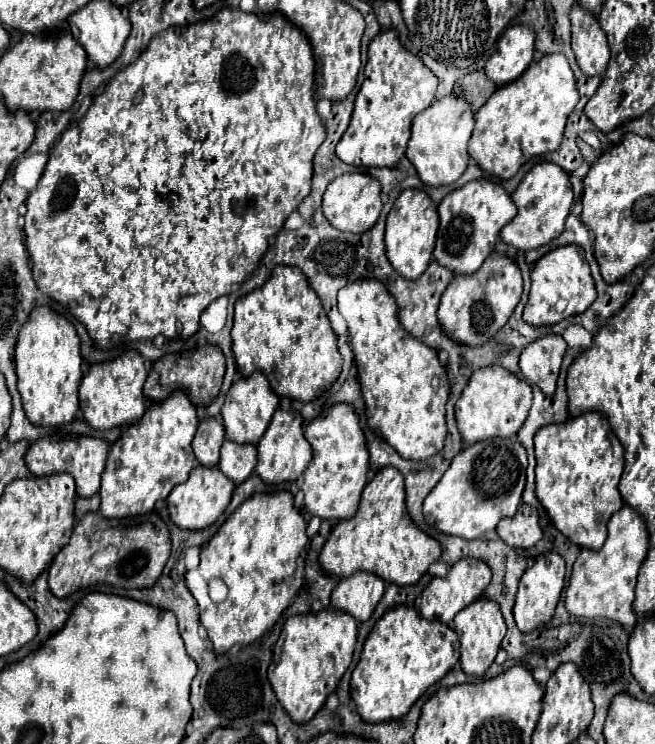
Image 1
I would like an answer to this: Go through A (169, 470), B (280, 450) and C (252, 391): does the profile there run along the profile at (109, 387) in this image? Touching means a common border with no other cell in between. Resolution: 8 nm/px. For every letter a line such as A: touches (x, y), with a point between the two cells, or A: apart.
A: touches (139, 419)
B: apart
C: apart

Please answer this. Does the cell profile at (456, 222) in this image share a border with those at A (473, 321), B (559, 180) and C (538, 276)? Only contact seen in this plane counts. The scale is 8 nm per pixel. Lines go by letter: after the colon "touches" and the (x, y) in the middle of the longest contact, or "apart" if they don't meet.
A: touches (477, 269)
B: touches (512, 218)
C: apart

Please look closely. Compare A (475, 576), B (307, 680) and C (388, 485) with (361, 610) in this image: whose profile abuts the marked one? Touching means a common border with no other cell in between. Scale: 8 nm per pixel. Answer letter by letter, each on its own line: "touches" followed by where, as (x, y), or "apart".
A: apart
B: touches (347, 612)
C: touches (365, 571)

